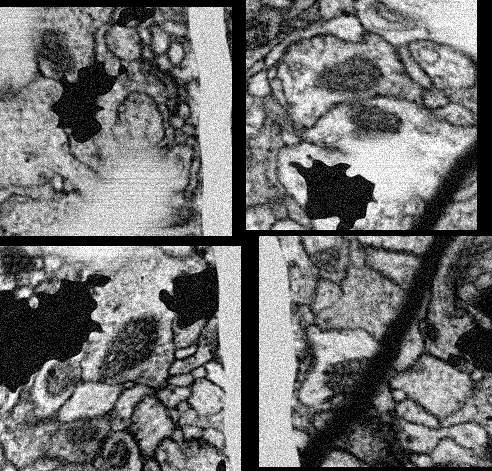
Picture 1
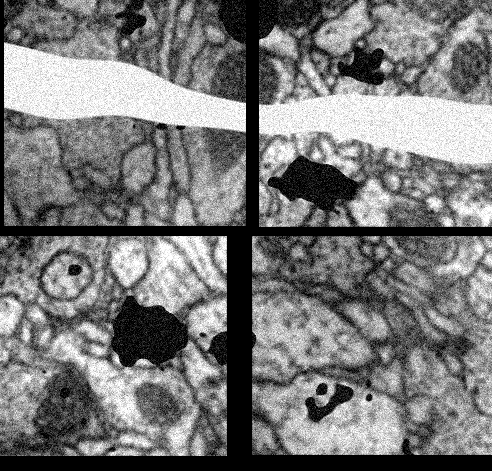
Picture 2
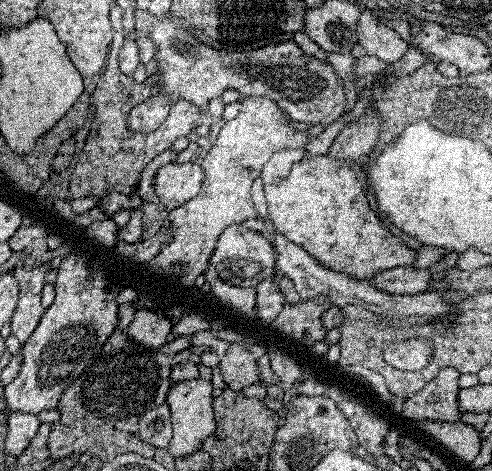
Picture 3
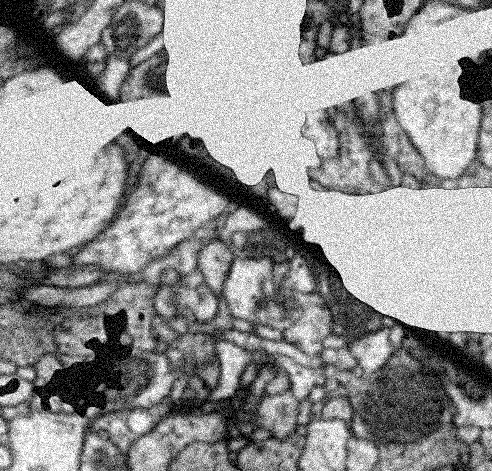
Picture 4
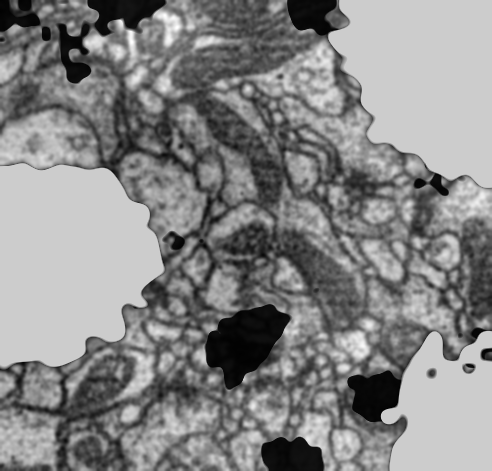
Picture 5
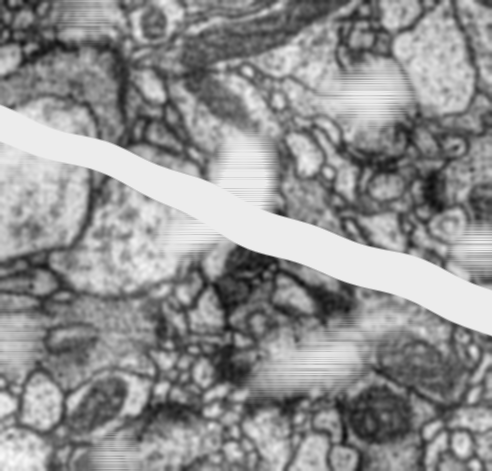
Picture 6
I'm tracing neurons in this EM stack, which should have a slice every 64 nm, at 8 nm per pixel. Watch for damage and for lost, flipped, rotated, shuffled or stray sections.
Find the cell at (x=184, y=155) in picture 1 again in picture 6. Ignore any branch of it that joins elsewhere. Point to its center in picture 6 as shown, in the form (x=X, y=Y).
(x=309, y=158)

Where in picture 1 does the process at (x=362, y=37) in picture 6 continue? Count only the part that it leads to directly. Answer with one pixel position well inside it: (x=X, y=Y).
(x=122, y=43)

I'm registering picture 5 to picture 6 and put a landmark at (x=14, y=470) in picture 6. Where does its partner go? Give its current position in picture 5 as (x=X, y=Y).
(x=10, y=452)

